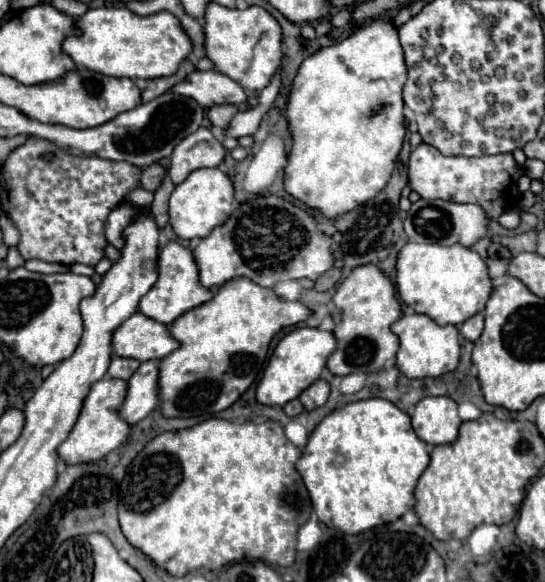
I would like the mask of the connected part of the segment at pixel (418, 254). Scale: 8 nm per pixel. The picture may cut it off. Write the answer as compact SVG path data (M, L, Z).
M406 243L396 257L396 287L398 287L398 297L412 307L416 313L428 315L432 321L438 325L460 325L468 317L482 313L484 305L492 293L492 281L488 277L488 267L480 257L476 257L476 251L456 243L450 247L436 245L436 243Z

